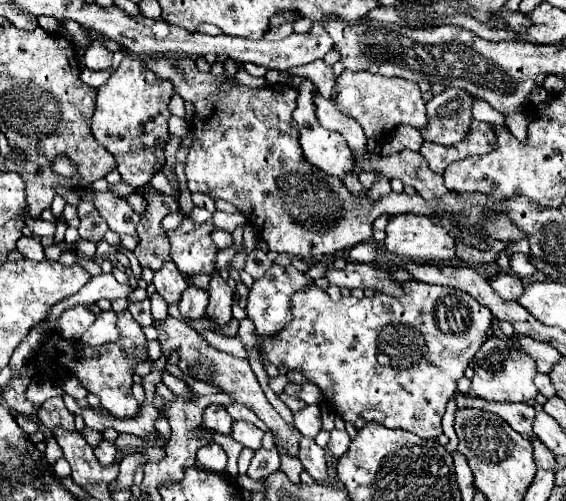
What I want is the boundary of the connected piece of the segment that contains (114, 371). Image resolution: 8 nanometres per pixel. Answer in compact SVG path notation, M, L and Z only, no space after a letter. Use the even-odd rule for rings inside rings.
M128 310L118 314L118 330L120 330L122 338L118 342L98 346L100 356L94 358L94 360L84 360L74 342L64 340L58 334L50 334L48 340L46 340L44 352L42 352L44 360L38 358L38 364L44 370L46 362L54 356L54 360L60 366L58 372L66 370L70 374L76 374L80 378L80 382L84 384L84 388L100 398L100 404L102 404L104 410L108 410L116 418L132 418L132 416L136 416L136 412L140 408L140 404L132 396L132 366L148 356L148 352L146 352L146 336L144 336L140 324L132 318L132 314Z

